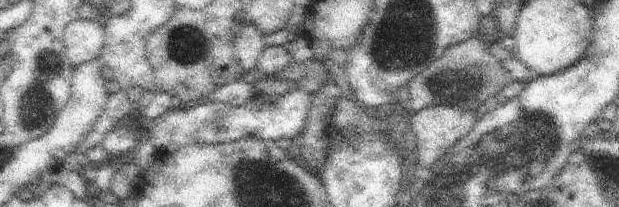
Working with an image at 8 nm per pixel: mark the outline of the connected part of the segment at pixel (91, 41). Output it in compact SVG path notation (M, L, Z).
M75 20L63 30L63 44L67 60L77 68L79 64L87 64L97 58L103 50L105 32L101 20Z

